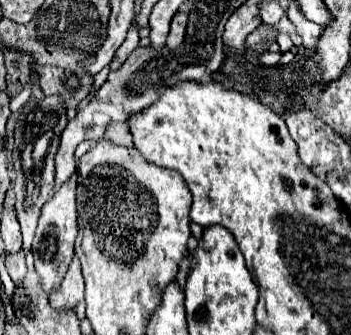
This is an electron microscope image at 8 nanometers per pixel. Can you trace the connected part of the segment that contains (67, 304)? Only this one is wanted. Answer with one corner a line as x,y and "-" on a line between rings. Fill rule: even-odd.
74,257
70,263
70,269
62,281
60,291
52,293
50,305
58,311
74,311
80,301
84,301
84,279
80,273
80,261
78,261
78,257

